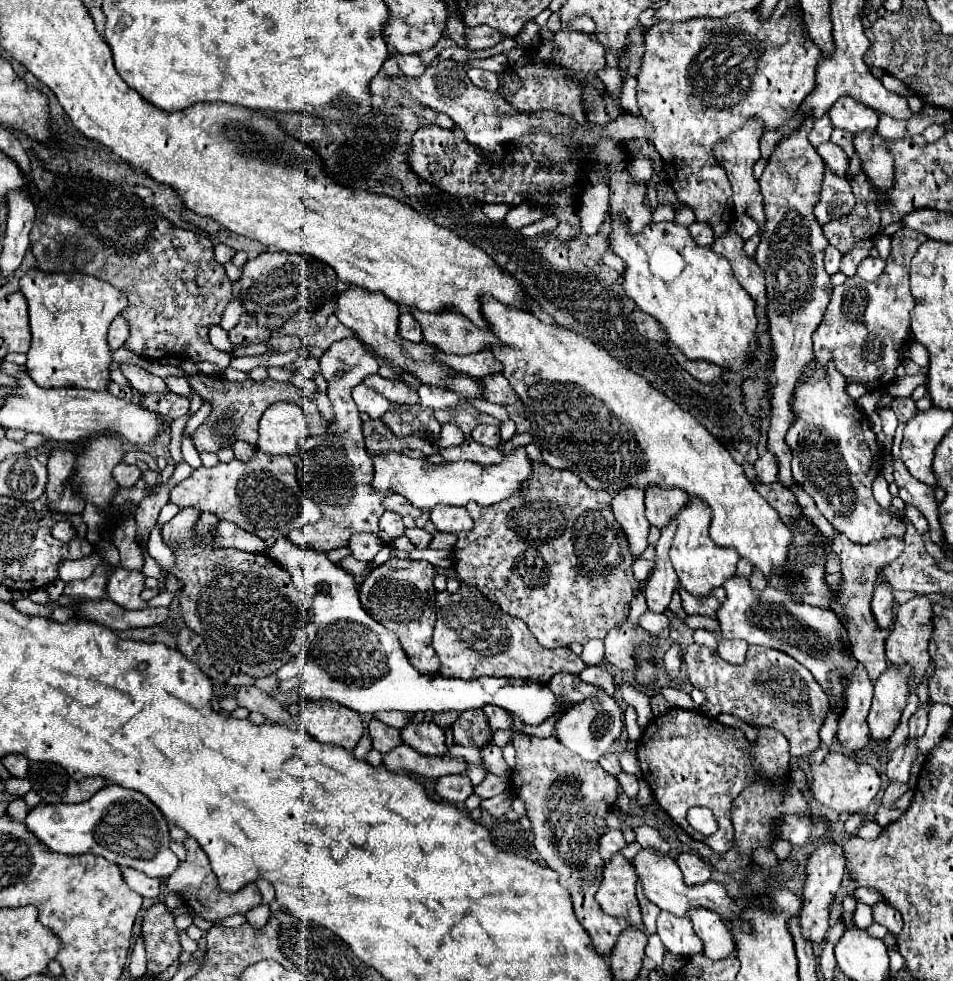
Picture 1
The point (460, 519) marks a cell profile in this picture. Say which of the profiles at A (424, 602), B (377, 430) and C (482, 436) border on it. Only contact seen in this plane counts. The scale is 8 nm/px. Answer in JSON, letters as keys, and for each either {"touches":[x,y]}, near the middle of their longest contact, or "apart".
{"A":"apart","B":"apart","C":"apart"}

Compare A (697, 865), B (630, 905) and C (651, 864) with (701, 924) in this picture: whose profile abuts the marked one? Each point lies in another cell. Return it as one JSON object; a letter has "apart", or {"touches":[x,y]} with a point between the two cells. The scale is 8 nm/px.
{"A":"apart","B":"apart","C":{"touches":[711,911]}}

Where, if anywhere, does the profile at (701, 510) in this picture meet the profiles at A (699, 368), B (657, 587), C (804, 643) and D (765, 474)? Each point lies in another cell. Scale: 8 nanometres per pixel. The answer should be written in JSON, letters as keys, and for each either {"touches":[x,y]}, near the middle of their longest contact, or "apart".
{"A":"apart","B":{"touches":[670,557]},"C":{"touches":[728,578]},"D":"apart"}

